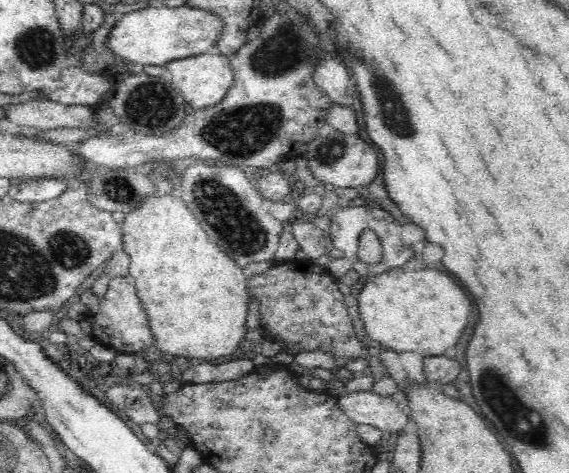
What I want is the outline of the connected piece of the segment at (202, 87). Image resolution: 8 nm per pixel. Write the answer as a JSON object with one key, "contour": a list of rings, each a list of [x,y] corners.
{"contour":[[[218,52],[176,59],[166,65],[171,72],[172,83],[184,98],[189,110],[212,107],[220,103],[234,83],[234,72],[230,67],[231,56]]]}

